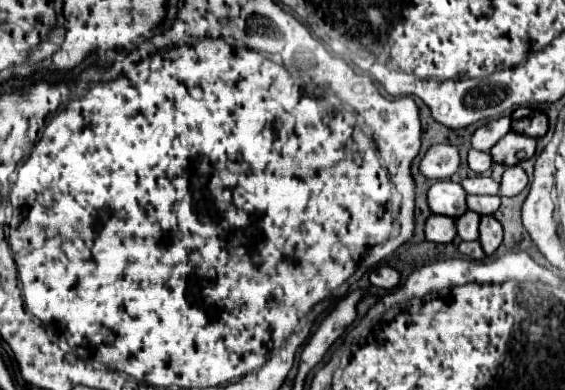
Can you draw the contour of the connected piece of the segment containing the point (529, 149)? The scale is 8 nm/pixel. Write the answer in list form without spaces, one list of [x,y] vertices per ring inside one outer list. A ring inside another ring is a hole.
[[[509,132],[507,136],[503,136],[497,146],[493,146],[493,150],[489,152],[495,164],[503,164],[503,166],[515,166],[523,160],[531,158],[535,154],[535,140]]]

